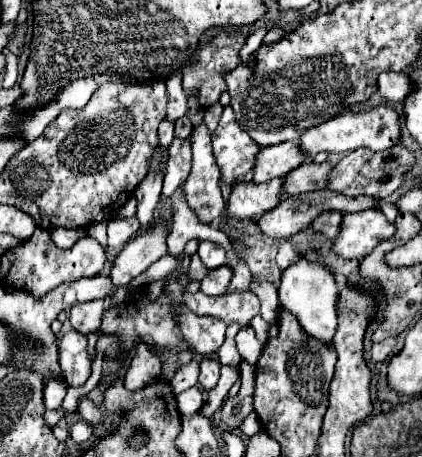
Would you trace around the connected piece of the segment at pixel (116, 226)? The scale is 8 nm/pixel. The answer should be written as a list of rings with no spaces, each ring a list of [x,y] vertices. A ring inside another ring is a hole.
[[[129,217],[129,219],[113,219],[109,225],[107,225],[107,245],[111,249],[119,249],[123,247],[137,231],[141,229],[139,225],[139,219],[137,217]]]

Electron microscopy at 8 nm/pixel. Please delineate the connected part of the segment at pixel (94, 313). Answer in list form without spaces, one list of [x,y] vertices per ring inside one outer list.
[[[99,299],[99,301],[87,301],[87,303],[71,307],[69,321],[71,321],[71,325],[79,333],[87,335],[87,333],[99,329],[101,315],[103,315],[103,299]]]

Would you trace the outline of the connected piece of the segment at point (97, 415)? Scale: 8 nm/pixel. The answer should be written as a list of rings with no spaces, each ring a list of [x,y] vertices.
[[[79,399],[79,405],[77,405],[77,413],[85,419],[85,421],[89,421],[91,425],[101,425],[103,421],[105,421],[105,417],[103,417],[103,413],[89,401],[89,399]]]

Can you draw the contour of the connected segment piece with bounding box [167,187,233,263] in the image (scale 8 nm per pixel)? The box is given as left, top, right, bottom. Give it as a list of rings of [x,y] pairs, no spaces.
[[[177,187],[171,195],[171,211],[173,211],[173,225],[171,225],[171,233],[167,239],[169,245],[169,253],[173,257],[183,255],[183,247],[187,241],[199,237],[199,239],[209,239],[215,243],[221,243],[223,247],[227,247],[227,263],[233,263],[233,255],[231,255],[231,243],[229,237],[225,233],[221,233],[215,227],[207,227],[203,225],[195,213],[189,209],[185,195],[181,191],[181,187]]]

